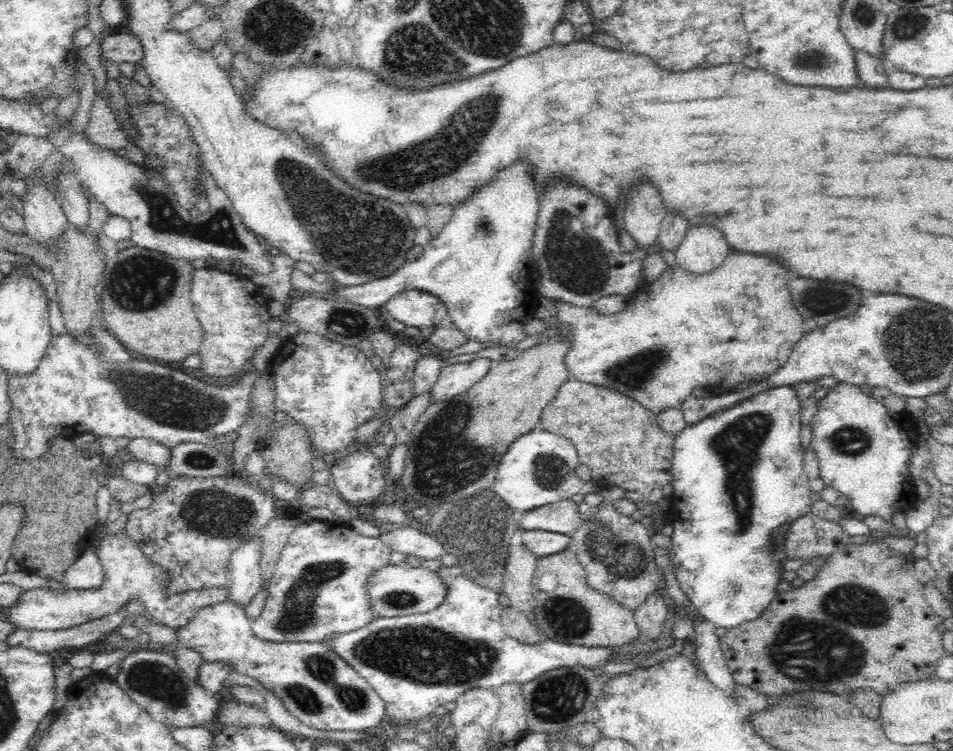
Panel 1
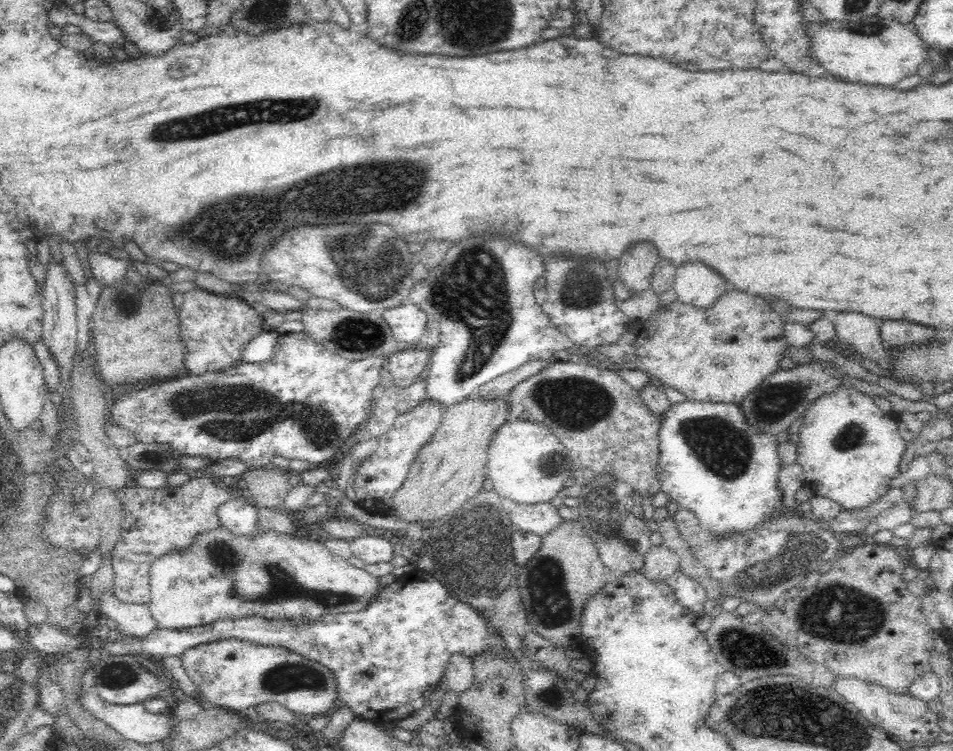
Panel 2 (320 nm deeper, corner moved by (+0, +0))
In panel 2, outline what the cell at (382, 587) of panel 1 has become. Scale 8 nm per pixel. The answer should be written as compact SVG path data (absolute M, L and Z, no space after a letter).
M224 525L214 528L214 530L202 531L194 537L190 546L180 550L173 550L170 554L163 557L158 557L155 561L151 562L149 570L150 587L151 587L151 600L149 608L154 620L160 629L167 630L181 630L201 625L210 625L217 621L238 619L243 617L260 617L270 621L300 621L300 625L304 627L311 621L318 621L324 614L339 614L339 613L352 613L366 610L366 606L370 606L370 602L374 602L374 598L378 596L380 590L380 578L368 574L363 568L356 568L350 563L349 560L340 558L338 555L332 554L327 548L322 546L321 537L312 536L298 540L292 534L280 534L274 531L262 531L258 534L246 536L234 535Z

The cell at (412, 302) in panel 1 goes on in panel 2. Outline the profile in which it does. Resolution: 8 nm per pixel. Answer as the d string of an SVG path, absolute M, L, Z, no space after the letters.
M407 302L383 310L382 313L390 330L403 347L419 346L428 320L427 314L421 308Z

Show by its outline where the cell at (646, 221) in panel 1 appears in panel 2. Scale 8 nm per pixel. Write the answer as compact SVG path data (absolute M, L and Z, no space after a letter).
M650 244L632 246L630 252L626 252L626 256L620 258L619 280L632 295L648 290L651 288L650 276L656 262L658 250L654 250L654 246Z

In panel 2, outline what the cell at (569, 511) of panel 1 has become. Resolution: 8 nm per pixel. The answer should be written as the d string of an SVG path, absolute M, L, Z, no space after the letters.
M547 502L516 505L508 513L516 531L537 534L541 537L550 534L550 531L563 521L558 509Z

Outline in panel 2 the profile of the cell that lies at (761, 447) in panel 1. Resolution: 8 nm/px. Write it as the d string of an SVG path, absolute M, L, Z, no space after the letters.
M673 403L660 417L658 480L669 500L692 511L704 529L717 534L738 532L739 535L779 516L775 510L782 511L784 508L778 489L778 472L782 467L776 434L758 432L755 426L746 422L742 409L736 403Z

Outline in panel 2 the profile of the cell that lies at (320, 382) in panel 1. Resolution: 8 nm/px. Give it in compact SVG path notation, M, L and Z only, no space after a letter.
M305 330L299 333L284 333L278 338L273 353L267 361L247 363L242 360L236 366L223 370L223 372L207 373L201 376L182 374L167 382L162 382L162 384L153 384L141 390L134 389L130 392L123 392L123 394L118 392L114 399L109 399L109 420L115 425L133 432L137 442L168 444L176 452L184 455L202 456L202 458L215 461L224 460L224 458L239 458L248 469L270 467L274 456L283 456L288 459L298 458L298 460L306 460L306 462L318 465L326 464L332 458L340 456L341 452L352 442L354 433L357 431L356 426L362 424L371 414L374 403L372 392L378 384L381 384L380 373L386 367L386 360L387 358L379 356L370 356L362 358L362 360L344 360L344 358L338 358L338 356L330 354L328 350L324 350L324 345L318 344Z

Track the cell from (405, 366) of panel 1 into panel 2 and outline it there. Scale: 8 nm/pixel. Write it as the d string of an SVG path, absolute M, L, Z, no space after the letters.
M403 347L388 356L385 366L394 377L392 383L403 389L425 376L430 358L429 350Z

